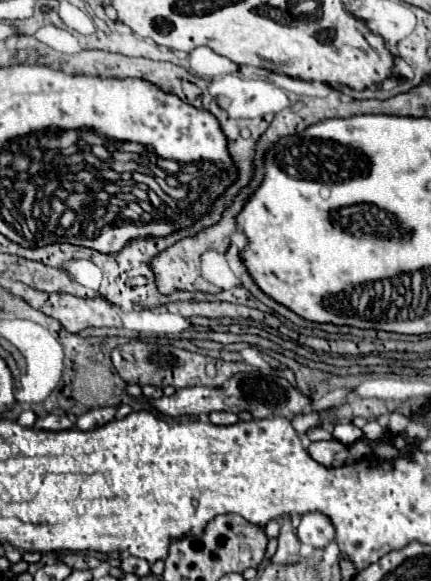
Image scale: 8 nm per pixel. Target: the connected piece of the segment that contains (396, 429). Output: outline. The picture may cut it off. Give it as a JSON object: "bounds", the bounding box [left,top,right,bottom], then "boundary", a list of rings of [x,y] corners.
{"bounds":[387,411,415,435],"boundary":[[[393,411],[393,413],[389,415],[387,429],[391,431],[391,435],[401,435],[401,433],[405,433],[407,423],[409,423],[413,417],[415,417],[415,415],[403,415],[403,413],[399,413],[399,411]]]}

